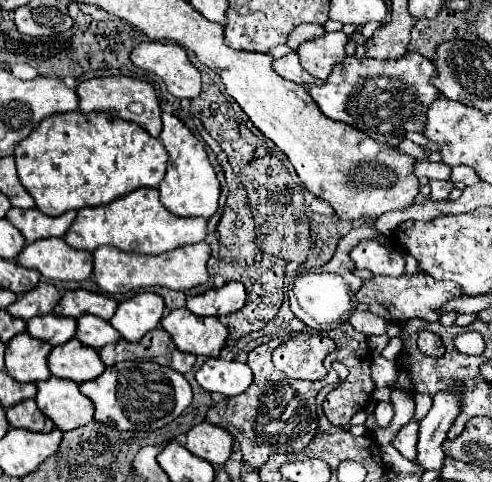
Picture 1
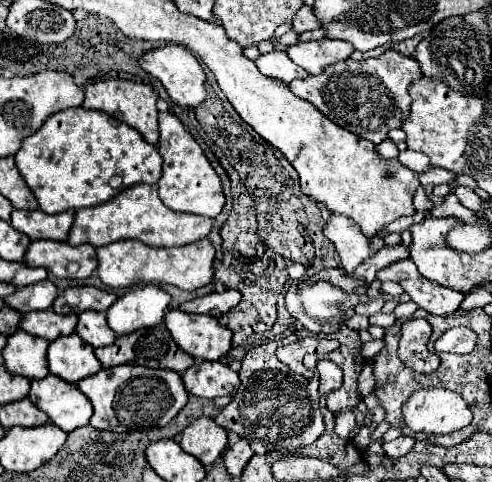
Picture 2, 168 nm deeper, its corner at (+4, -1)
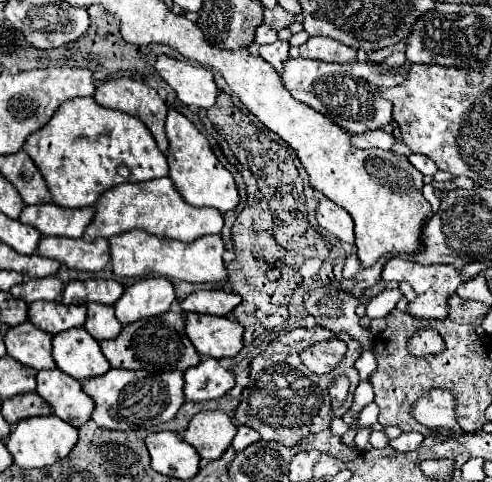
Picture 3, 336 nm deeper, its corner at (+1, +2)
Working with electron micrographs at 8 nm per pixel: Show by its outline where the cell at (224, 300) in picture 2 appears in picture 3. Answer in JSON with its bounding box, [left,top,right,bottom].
[180,291,240,315]

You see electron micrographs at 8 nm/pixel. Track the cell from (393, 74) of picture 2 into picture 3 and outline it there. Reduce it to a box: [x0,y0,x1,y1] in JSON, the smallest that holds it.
[282,59,406,133]

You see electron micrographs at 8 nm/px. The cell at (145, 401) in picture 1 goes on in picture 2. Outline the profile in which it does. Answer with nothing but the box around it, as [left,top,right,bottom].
[77,364,189,430]

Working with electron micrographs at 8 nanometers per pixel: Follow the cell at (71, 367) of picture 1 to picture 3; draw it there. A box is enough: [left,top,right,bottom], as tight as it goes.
[52,327,110,381]

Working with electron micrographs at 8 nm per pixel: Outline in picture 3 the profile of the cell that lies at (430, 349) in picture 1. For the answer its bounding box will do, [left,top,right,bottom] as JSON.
[410,329,444,355]

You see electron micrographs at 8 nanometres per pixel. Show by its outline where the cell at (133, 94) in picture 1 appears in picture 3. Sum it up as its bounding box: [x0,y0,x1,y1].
[94,77,168,151]

